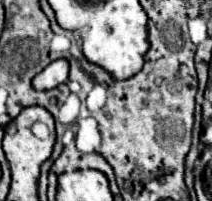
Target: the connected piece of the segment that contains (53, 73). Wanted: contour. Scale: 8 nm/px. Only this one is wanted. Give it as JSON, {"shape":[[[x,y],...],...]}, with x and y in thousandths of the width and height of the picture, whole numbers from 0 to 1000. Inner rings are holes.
{"shape":[[[255,299],[226,318],[189,368],[151,388],[151,428],[170,448],[245,448],[321,398],[321,308],[311,299]]]}

